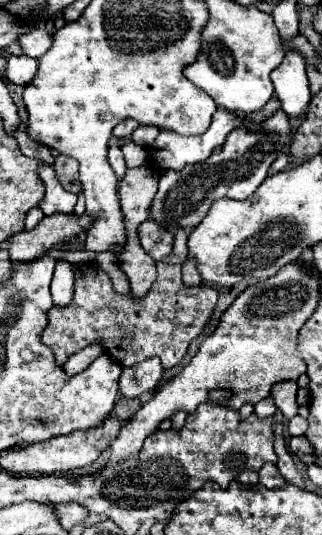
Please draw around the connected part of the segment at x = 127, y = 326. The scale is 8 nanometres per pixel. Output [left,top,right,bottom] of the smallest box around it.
[40,228,218,370]

